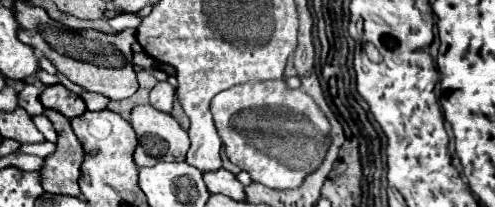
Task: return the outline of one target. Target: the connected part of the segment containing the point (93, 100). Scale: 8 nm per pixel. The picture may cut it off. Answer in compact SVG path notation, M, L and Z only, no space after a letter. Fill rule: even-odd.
M84 90L84 94L82 94L82 100L86 102L88 110L106 110L106 108L108 108L108 102L110 102L106 96L102 96L102 94L92 94L92 92L86 92L86 90Z

